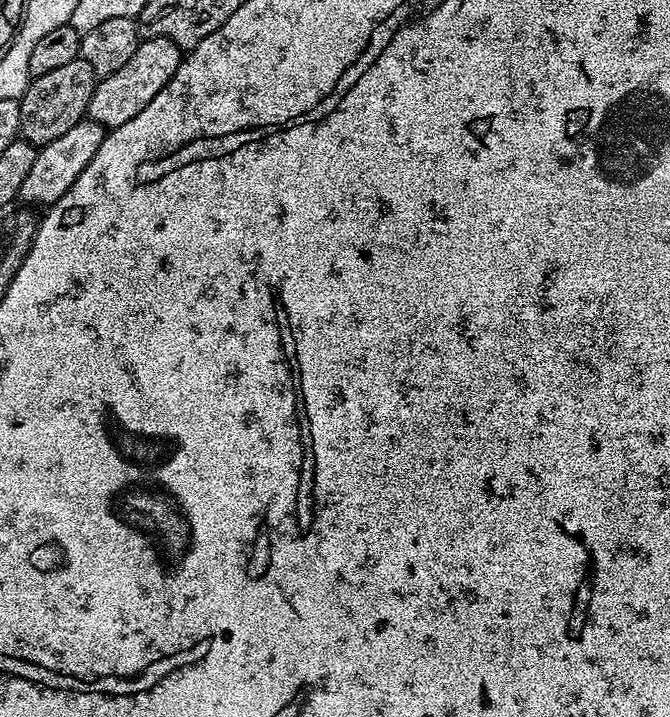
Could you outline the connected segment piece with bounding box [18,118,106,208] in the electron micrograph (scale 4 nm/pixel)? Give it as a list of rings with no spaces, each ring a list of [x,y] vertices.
[[[85,118],[75,123],[73,129],[66,130],[61,138],[41,145],[33,165],[30,166],[29,174],[26,174],[26,179],[22,182],[22,189],[18,194],[19,201],[28,203],[25,204],[28,206],[42,206],[41,208],[55,204],[58,198],[66,194],[66,190],[77,181],[82,171],[86,170],[86,166],[97,154],[105,135],[106,130],[100,124]]]

